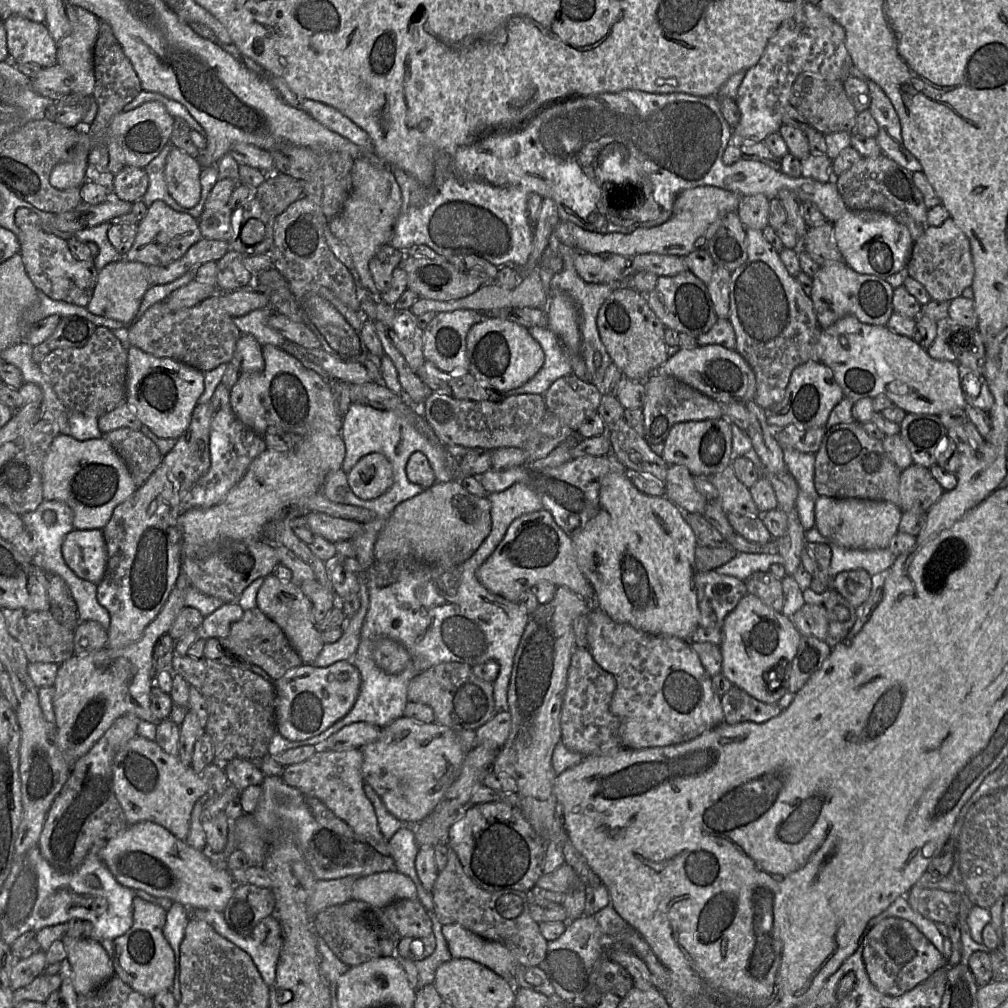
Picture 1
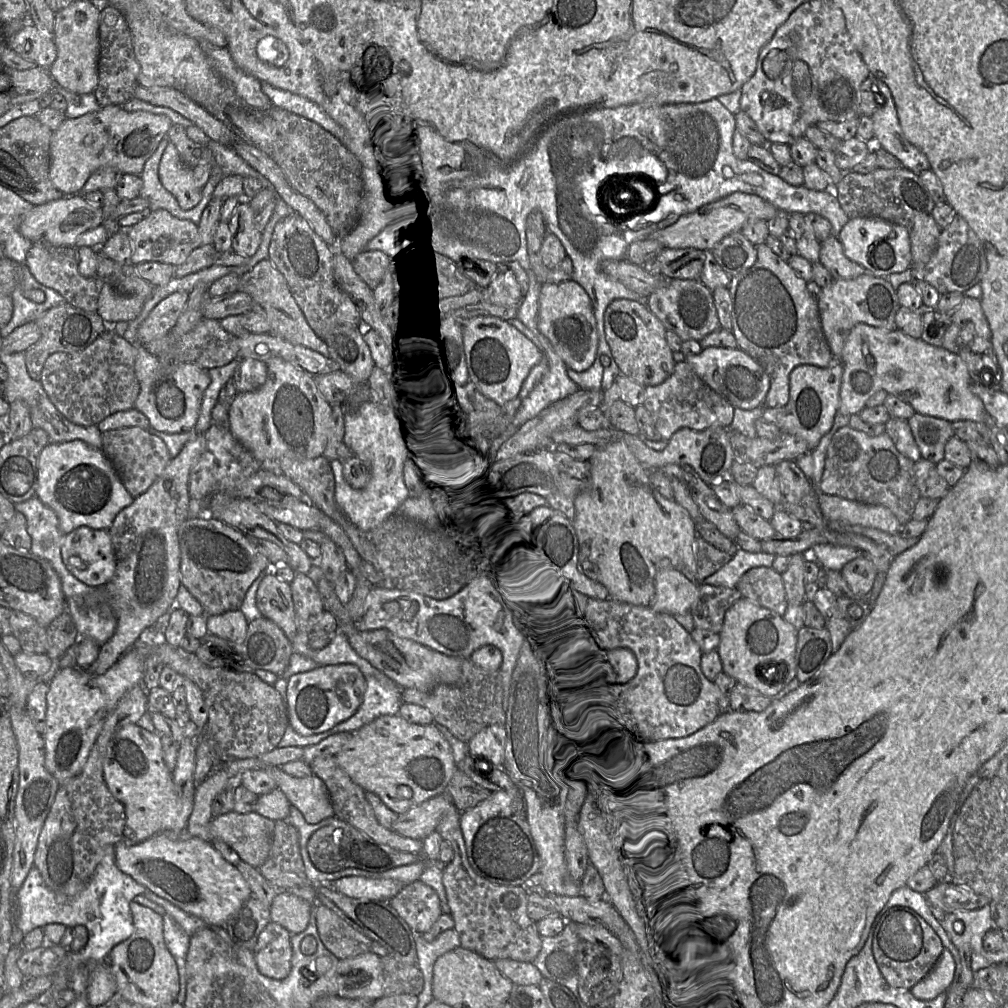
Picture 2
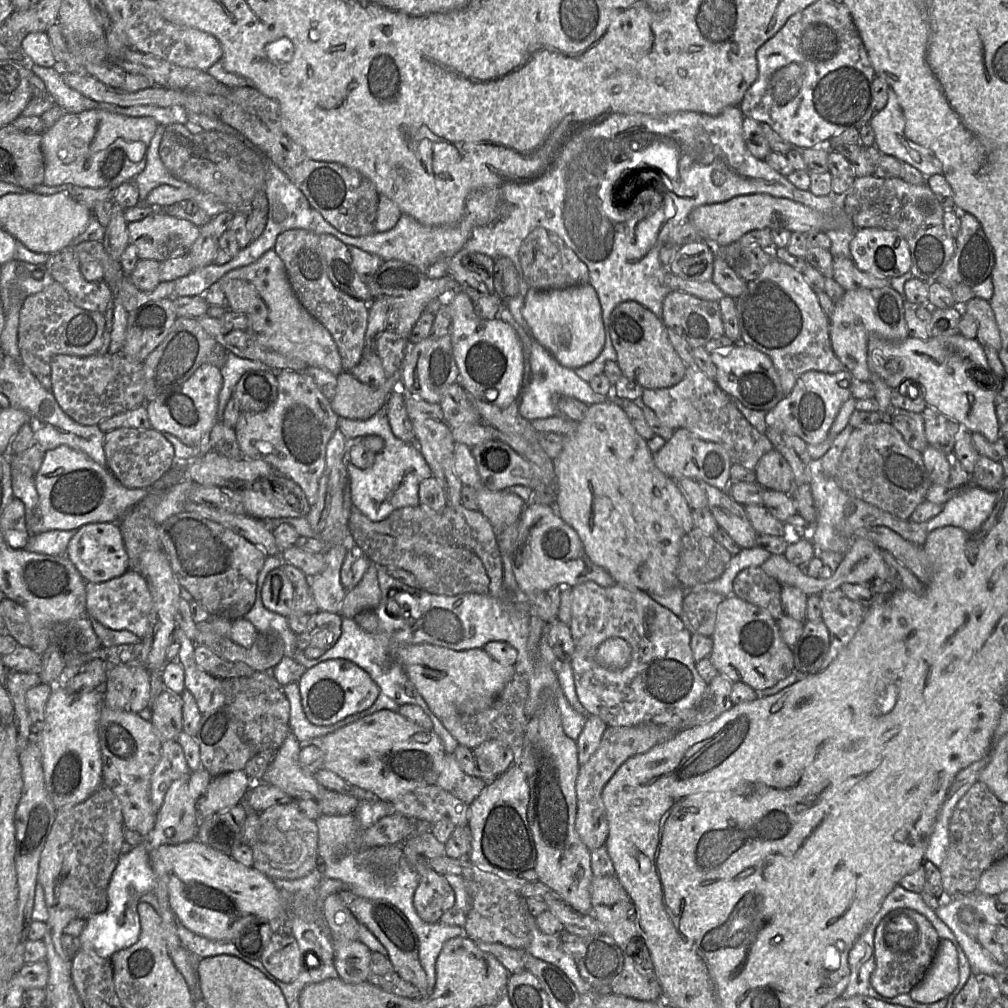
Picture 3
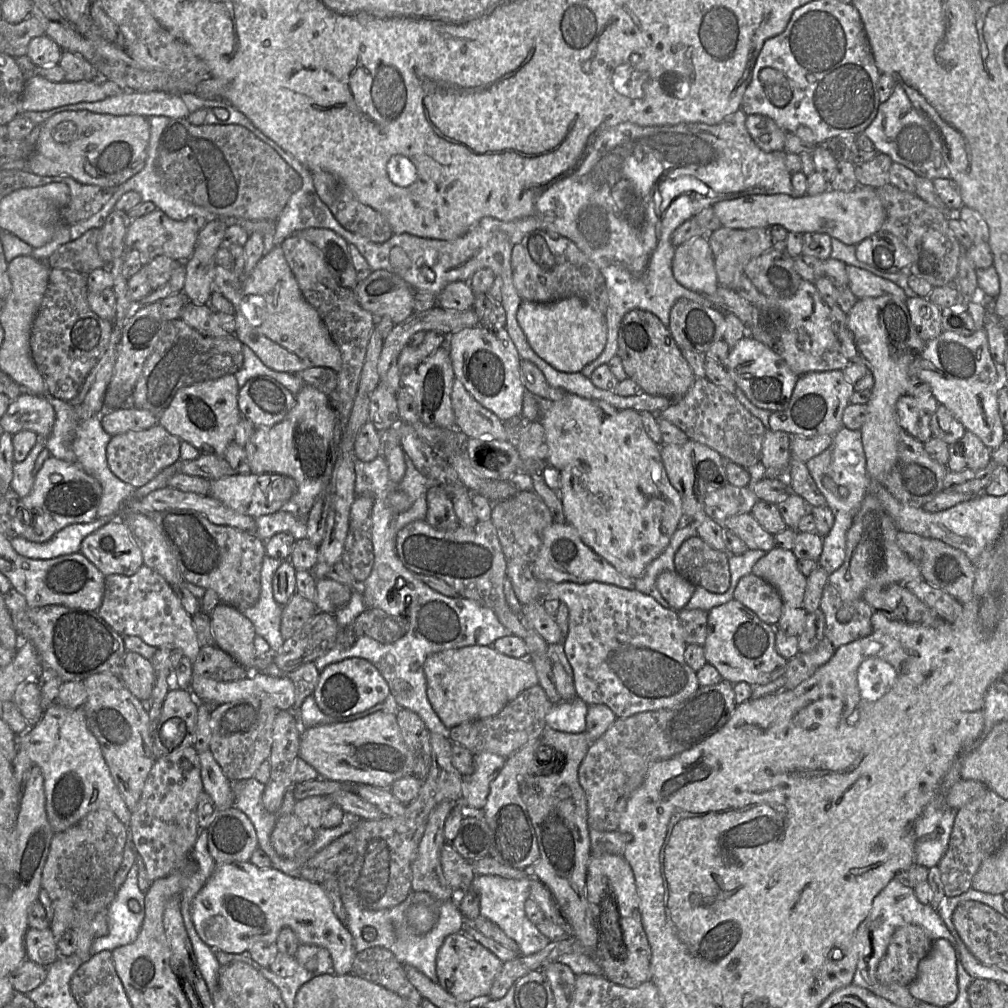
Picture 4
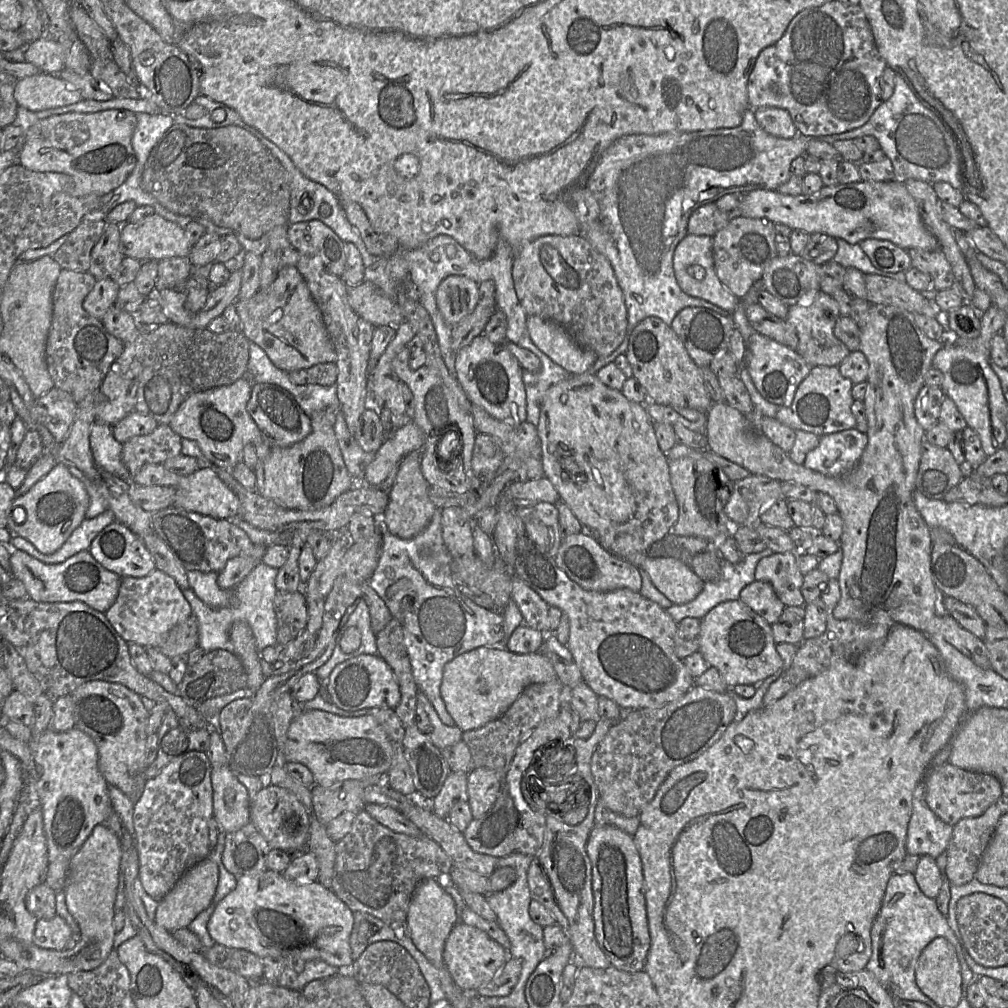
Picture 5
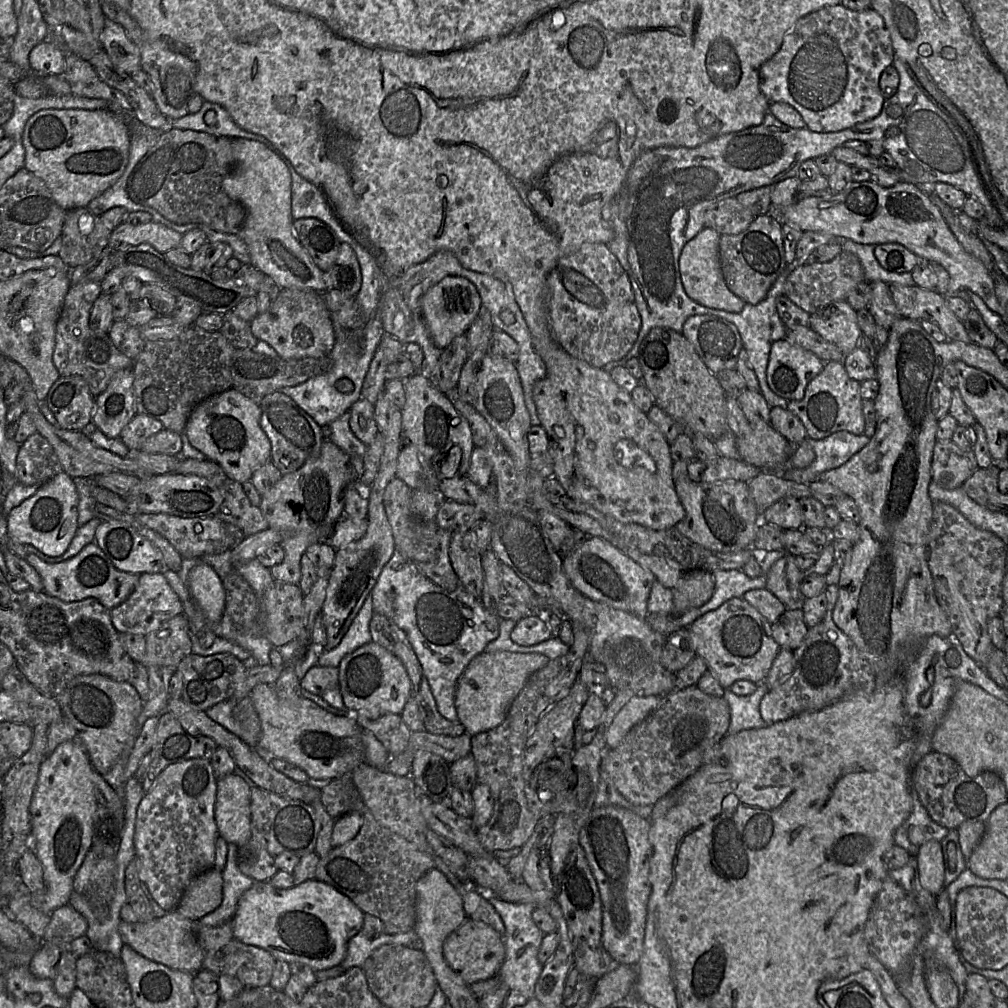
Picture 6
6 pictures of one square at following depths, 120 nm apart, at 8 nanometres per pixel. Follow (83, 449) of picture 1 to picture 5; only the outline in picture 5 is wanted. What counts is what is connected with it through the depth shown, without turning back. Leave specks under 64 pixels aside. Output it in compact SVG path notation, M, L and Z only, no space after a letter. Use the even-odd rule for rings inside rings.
M58 462L27 493L14 499L9 508L6 528L13 535L29 541L41 553L52 554L65 543L85 519L89 502L89 495L82 482L70 472L65 463ZM19 507L26 512L26 520L22 524L16 523L13 518L14 510Z

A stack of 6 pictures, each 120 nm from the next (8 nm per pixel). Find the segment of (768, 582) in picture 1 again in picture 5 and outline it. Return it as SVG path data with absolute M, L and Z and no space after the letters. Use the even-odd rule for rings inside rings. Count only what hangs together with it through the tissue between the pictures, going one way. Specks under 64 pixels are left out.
M758 580L753 581L741 590L739 600L770 625L778 620L785 608L772 586L767 582Z

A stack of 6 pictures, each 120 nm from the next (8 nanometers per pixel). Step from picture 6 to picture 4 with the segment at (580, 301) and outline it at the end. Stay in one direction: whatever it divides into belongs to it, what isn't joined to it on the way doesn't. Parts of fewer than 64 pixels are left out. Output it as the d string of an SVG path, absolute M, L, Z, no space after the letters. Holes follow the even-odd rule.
M536 230L526 234L511 254L514 286L522 300L549 303L569 297L578 297L603 315L608 307L608 292L604 276L571 240L551 238L548 233Z

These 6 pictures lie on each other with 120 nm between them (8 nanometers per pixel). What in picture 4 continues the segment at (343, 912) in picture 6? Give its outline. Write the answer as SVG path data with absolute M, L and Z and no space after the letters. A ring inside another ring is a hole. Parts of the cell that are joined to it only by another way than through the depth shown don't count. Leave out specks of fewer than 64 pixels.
M251 862L217 864L204 886L191 903L192 921L200 938L211 948L241 954L258 942L276 942L280 930L291 928L300 943L326 948L331 955L336 974L351 973L357 955L353 937L333 911L333 905L321 883L293 877L275 868L259 868Z

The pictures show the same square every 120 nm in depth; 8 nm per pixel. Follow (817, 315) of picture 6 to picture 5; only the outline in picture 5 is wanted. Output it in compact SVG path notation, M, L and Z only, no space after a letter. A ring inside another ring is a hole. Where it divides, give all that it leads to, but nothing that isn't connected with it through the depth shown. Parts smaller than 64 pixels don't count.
M819 290L813 297L803 297L797 304L788 306L785 320L791 324L798 335L798 346L795 351L810 367L839 366L850 353L848 347L834 334L834 327L840 316L836 300Z

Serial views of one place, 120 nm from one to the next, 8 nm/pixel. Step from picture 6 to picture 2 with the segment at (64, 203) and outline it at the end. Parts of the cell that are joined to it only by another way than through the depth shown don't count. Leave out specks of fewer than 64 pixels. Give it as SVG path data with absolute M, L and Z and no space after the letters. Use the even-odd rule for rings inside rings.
M108 105L78 118L66 118L51 137L50 180L64 196L73 196L80 194L91 174L100 168L113 167L123 174L141 176L145 162L168 135L171 125L165 115L128 112L121 105Z

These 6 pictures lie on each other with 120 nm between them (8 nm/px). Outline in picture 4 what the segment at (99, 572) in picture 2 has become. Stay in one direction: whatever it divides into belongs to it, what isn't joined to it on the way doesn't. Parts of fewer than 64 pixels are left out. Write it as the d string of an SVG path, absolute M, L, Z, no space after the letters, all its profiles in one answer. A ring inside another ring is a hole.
M121 519L108 522L85 537L79 552L104 576L132 576L143 566L140 549Z

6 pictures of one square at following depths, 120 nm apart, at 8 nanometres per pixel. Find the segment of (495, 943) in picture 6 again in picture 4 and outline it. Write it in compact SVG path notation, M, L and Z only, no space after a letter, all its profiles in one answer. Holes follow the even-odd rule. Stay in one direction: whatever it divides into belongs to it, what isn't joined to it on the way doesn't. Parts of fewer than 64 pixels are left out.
M464 932L453 933L445 938L437 954L438 984L460 1001L478 1002L488 997L502 964L491 951Z

